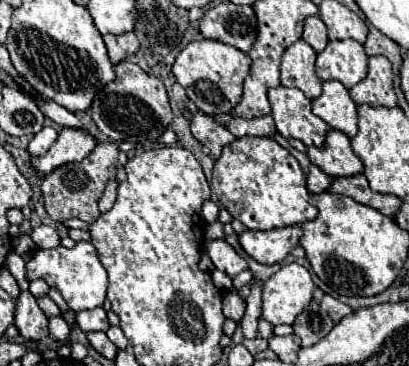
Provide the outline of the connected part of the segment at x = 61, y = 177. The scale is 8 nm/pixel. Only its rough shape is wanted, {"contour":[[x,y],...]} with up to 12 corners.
{"contour":[[99,142],[81,162],[59,166],[41,184],[55,222],[99,216],[115,180],[115,142]]}

